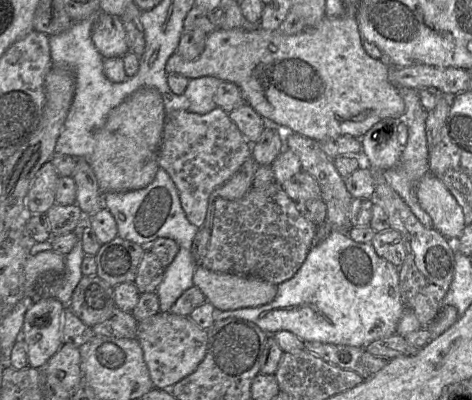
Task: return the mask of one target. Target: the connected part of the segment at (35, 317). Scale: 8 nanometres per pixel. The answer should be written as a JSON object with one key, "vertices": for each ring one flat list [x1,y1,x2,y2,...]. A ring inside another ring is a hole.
{"vertices":[[54,298,30,303,21,332,21,339,28,345,29,366,41,367,63,345,64,310,65,305]]}

